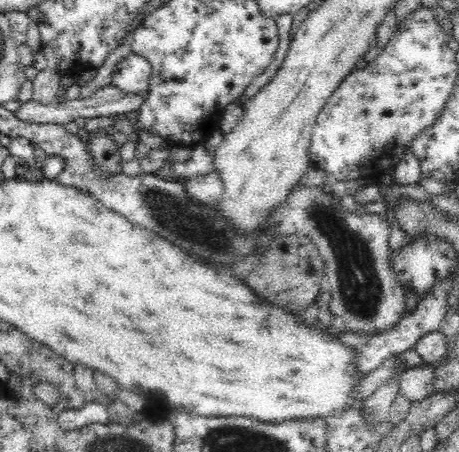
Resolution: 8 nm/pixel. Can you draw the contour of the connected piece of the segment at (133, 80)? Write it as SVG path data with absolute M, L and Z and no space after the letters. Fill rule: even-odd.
M131 52L114 68L112 86L123 93L148 91L151 64L141 55Z

